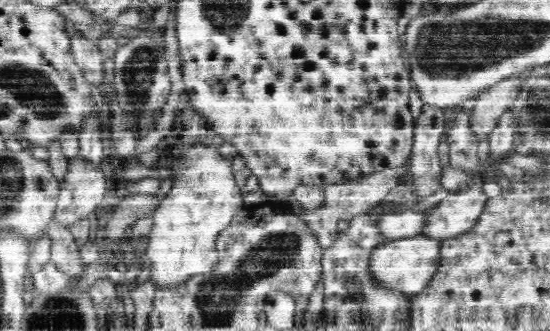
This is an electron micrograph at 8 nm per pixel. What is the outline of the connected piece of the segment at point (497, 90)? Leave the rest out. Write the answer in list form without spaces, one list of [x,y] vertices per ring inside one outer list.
[[[521,77],[503,79],[503,83],[497,83],[495,87],[483,91],[477,97],[477,103],[469,115],[469,130],[477,145],[489,137],[491,131],[495,129],[495,125],[499,123],[499,117],[509,109],[507,99],[515,97],[519,79]]]

